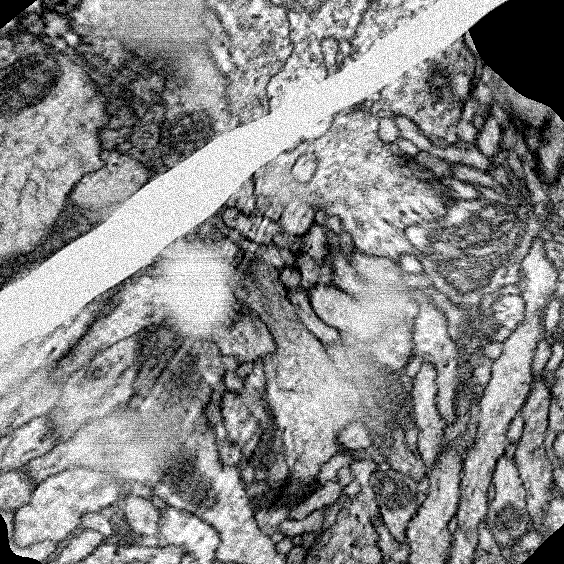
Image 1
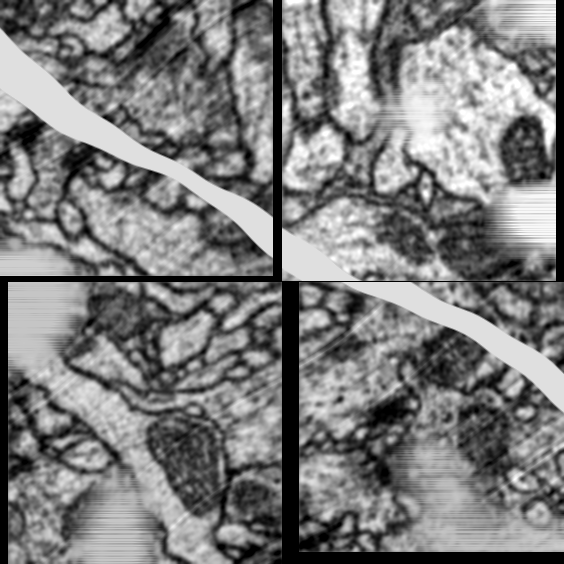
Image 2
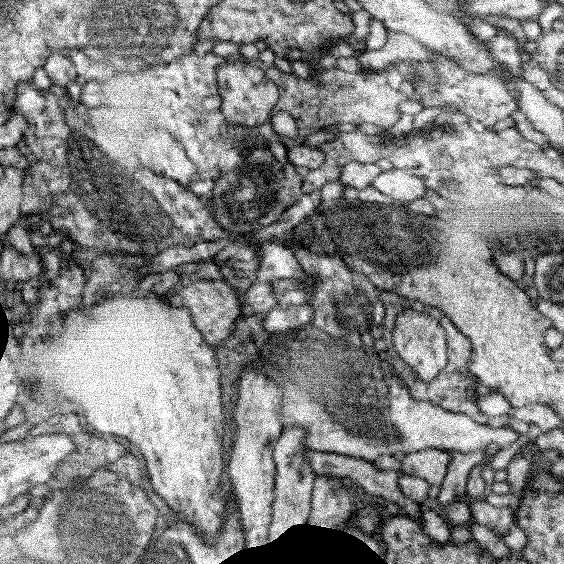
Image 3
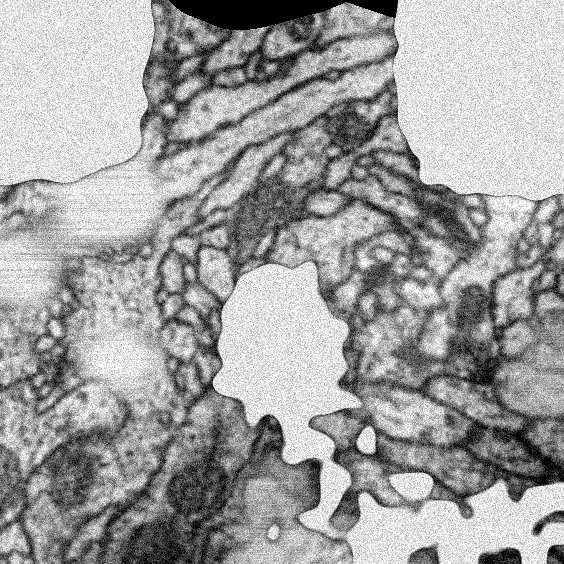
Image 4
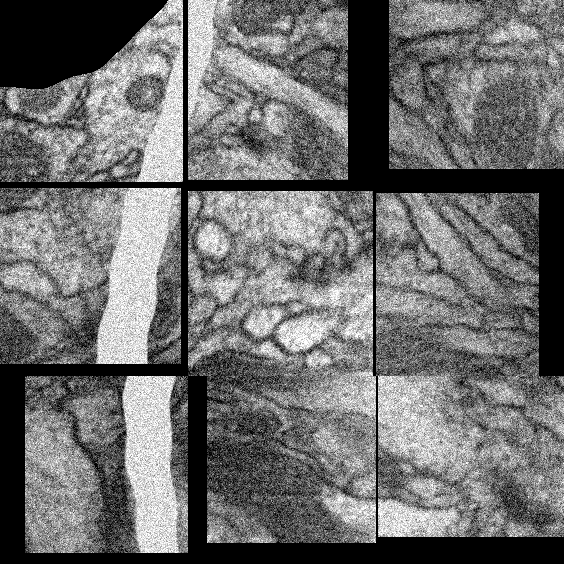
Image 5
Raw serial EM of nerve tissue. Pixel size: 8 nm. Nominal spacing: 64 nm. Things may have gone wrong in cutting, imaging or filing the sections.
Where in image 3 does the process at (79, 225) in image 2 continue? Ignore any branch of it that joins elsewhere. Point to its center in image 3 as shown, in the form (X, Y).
(512, 266)

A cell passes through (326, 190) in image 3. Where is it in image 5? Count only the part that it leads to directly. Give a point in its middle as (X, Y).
(234, 340)

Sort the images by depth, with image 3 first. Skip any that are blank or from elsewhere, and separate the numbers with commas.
3, 5, 1, 4, 2

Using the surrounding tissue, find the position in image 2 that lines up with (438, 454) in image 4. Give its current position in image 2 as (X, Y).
(287, 13)

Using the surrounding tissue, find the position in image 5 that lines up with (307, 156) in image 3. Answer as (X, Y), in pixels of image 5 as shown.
(220, 286)

